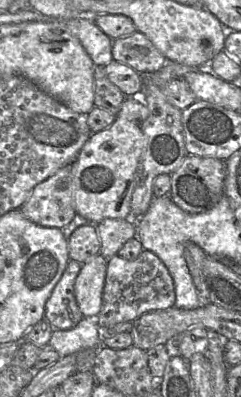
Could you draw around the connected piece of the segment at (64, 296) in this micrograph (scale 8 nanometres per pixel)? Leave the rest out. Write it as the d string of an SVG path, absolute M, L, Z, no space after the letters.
M69 260L60 280L45 304L45 318L54 329L70 330L84 318L74 294L74 284L81 264Z

